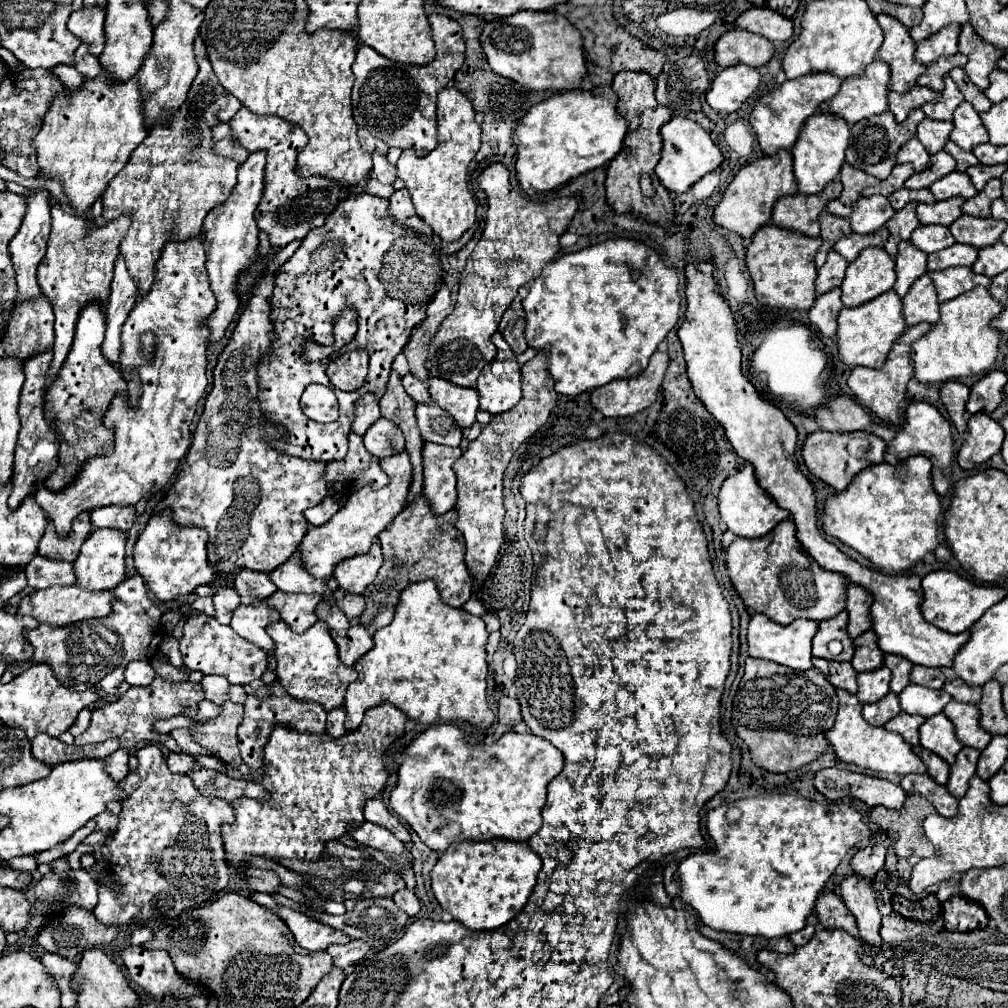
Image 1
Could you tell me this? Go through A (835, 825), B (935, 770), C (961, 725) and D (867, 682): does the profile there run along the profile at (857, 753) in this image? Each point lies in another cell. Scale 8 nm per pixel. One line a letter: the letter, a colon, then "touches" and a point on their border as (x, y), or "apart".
A: apart
B: touches (920, 758)
C: apart
D: touches (858, 699)

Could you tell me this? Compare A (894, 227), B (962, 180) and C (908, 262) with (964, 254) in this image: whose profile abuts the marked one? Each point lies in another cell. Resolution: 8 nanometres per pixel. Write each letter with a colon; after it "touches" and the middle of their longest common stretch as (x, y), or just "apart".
A: apart
B: apart
C: touches (926, 263)

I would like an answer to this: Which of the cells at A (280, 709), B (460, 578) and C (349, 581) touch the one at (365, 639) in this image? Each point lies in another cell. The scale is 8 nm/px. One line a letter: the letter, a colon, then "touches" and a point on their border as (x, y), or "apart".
A: apart
B: touches (367, 627)
C: apart

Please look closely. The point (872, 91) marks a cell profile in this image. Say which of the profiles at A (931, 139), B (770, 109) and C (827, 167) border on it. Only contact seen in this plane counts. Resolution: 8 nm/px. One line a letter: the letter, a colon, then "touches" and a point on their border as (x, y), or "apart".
A: apart
B: touches (836, 92)
C: touches (840, 117)

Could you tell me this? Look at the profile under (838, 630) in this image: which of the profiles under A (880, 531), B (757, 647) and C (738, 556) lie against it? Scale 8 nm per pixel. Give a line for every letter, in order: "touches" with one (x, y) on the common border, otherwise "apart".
A: apart
B: touches (812, 639)
C: touches (832, 616)

